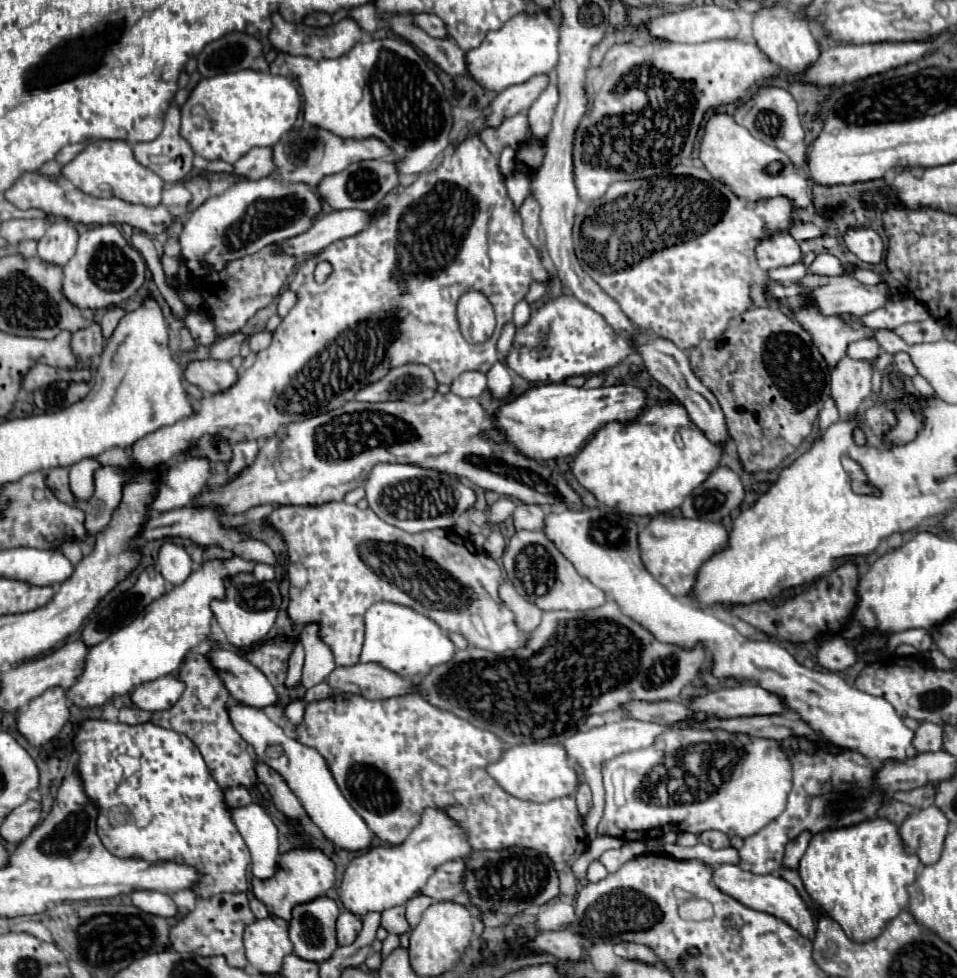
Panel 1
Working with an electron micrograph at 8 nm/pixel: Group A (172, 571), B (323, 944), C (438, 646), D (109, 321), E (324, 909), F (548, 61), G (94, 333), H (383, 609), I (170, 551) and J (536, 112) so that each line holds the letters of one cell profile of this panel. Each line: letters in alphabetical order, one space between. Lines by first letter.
A I
B E
C H
D
F
G
J

